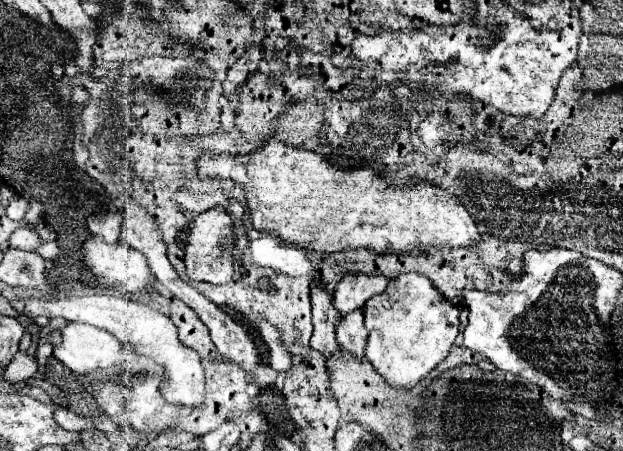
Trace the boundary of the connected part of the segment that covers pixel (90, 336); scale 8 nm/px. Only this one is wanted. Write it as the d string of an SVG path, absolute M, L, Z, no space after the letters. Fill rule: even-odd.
M66 322L58 328L62 342L54 346L52 356L58 358L72 372L84 374L96 368L124 366L130 352L120 352L114 346L114 336L110 332L92 328L80 322Z

